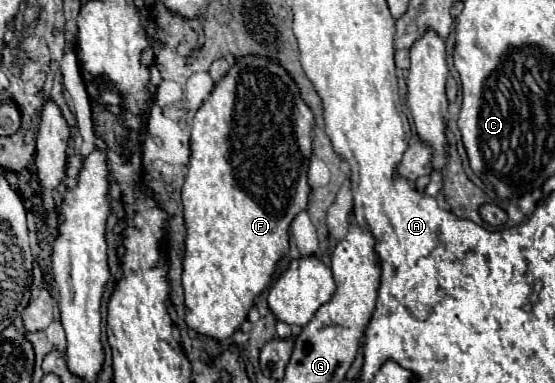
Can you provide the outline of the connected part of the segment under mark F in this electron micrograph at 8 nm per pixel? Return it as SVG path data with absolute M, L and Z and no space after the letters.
M246 57L238 59L236 65L228 71L220 83L214 85L208 101L194 113L192 117L192 129L190 129L190 147L192 157L188 163L188 175L182 185L182 205L184 205L184 225L186 225L186 239L184 239L184 259L182 259L182 287L184 287L184 305L186 305L186 325L196 331L202 337L210 337L214 341L228 339L240 325L246 321L246 315L250 307L254 305L254 299L262 293L262 289L272 281L272 275L276 271L278 261L288 253L288 227L292 219L306 209L310 187L306 183L306 163L312 155L312 123L314 115L310 107L302 101L298 95L296 83L290 79L290 75L280 67L274 65L270 59L264 57Z

